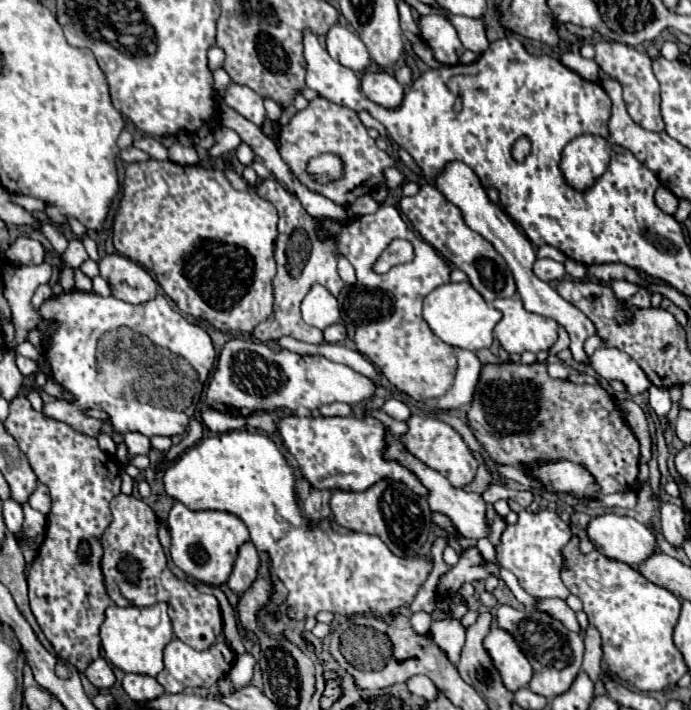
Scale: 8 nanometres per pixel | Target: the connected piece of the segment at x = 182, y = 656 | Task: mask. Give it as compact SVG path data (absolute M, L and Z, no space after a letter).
M172 638L172 642L164 648L164 670L156 676L156 680L164 686L166 692L184 692L194 688L210 688L214 686L232 666L236 654L226 642L216 642L208 650L198 652L184 644L178 638Z

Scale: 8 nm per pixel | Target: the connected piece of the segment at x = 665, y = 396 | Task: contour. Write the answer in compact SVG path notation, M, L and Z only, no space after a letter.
M650 386L648 394L650 394L648 402L650 402L652 410L654 410L658 416L666 416L666 414L670 412L670 408L672 408L672 400L670 400L668 390L664 390L664 388L656 388L656 386Z

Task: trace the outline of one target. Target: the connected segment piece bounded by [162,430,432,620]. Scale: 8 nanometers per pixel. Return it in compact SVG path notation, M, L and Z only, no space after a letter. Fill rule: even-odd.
M224 432L216 436L208 436L182 452L172 466L164 470L164 490L170 498L182 502L190 510L220 510L238 516L248 532L258 552L268 552L272 560L274 574L288 588L288 608L292 618L316 616L320 610L328 610L332 614L364 614L372 610L378 616L388 616L404 604L410 604L432 570L430 560L422 558L396 558L388 546L368 534L358 534L346 528L340 528L334 520L324 520L322 524L310 524L294 498L294 472L288 468L282 452L274 444L274 440L260 432Z

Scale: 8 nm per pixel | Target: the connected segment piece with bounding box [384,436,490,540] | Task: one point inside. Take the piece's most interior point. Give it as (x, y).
(468, 511)

